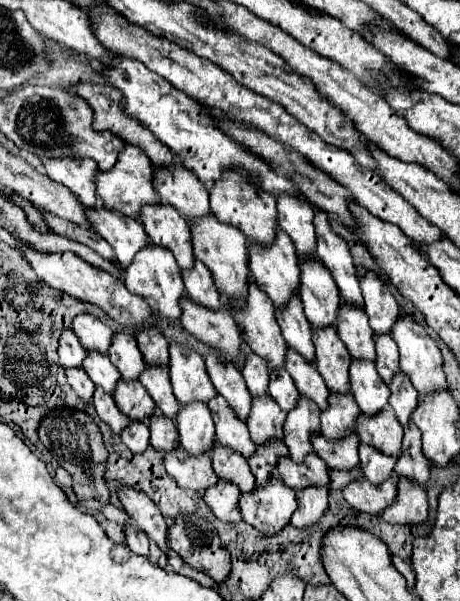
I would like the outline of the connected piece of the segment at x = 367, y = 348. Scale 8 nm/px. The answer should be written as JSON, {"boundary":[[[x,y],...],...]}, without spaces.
{"boundary":[[[342,301],[338,307],[336,331],[352,357],[366,357],[374,361],[374,331],[370,329],[362,307],[354,307]]]}

